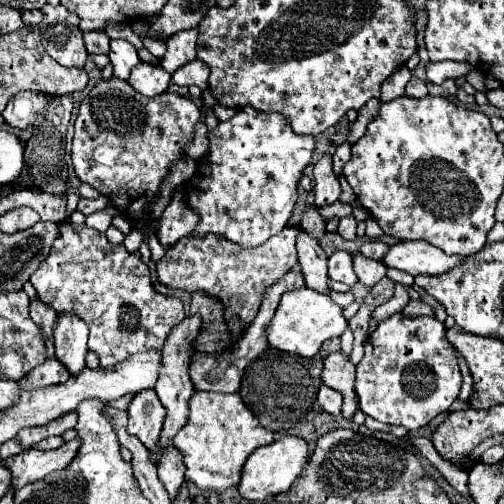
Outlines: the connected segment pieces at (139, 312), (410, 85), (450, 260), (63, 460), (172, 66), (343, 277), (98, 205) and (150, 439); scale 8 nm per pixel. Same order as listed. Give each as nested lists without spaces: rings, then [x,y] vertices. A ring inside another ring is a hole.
[[[61,222],[61,236],[55,240],[49,256],[33,272],[31,284],[37,290],[39,300],[49,304],[49,308],[53,308],[57,314],[71,312],[89,326],[89,350],[99,356],[101,368],[119,364],[121,360],[127,360],[137,352],[149,352],[149,348],[153,346],[163,346],[173,326],[177,326],[177,322],[185,318],[181,300],[161,296],[153,290],[149,268],[141,262],[141,256],[137,252],[129,254],[123,244],[109,244],[105,234],[89,226],[85,226],[81,232],[75,232],[69,222]]]
[[[411,78],[407,82],[407,88],[405,88],[405,94],[411,96],[411,98],[419,98],[419,96],[427,96],[427,84],[419,78]]]
[[[415,240],[415,242],[397,242],[389,246],[389,252],[381,262],[387,268],[397,268],[411,276],[417,274],[435,276],[449,272],[449,268],[461,264],[461,260],[463,260],[461,256],[447,256],[439,248],[433,248],[423,240]]]
[[[79,438],[67,442],[61,448],[51,450],[51,452],[41,452],[35,448],[23,450],[21,454],[3,460],[3,464],[5,464],[5,468],[11,470],[13,488],[19,490],[25,484],[41,480],[55,470],[67,468],[69,462],[75,458],[77,450],[79,450]]]
[[[195,28],[187,32],[177,32],[177,36],[171,36],[167,40],[167,52],[161,58],[161,66],[173,74],[177,68],[195,60],[195,40],[197,40]]]
[[[335,252],[329,256],[329,276],[337,282],[345,282],[347,286],[353,286],[357,282],[357,276],[353,272],[353,258],[349,252]]]
[[[99,196],[97,200],[87,200],[87,198],[81,198],[81,200],[79,200],[77,210],[79,210],[79,212],[83,212],[85,216],[89,216],[89,214],[93,214],[93,212],[101,210],[105,204],[107,204],[107,198],[105,198],[105,196]]]
[[[155,390],[135,394],[127,412],[129,412],[127,432],[137,436],[145,444],[145,448],[153,452],[153,448],[157,448],[157,436],[161,434],[161,424],[165,420],[165,408],[159,402]]]

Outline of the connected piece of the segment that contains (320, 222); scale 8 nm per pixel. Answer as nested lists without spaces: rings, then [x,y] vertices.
[[[305,208],[303,220],[301,220],[301,228],[305,228],[305,232],[309,232],[309,236],[313,236],[315,240],[319,240],[325,234],[325,220],[319,216],[319,208]]]

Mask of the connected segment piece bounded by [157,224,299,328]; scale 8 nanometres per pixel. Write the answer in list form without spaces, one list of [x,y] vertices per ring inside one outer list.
[[[297,224],[287,226],[257,248],[241,248],[239,244],[231,244],[219,236],[187,236],[185,240],[179,240],[175,246],[171,246],[157,262],[157,282],[167,288],[185,290],[189,294],[207,292],[209,296],[217,296],[221,304],[225,304],[225,320],[239,316],[241,324],[247,328],[259,312],[265,290],[297,264],[297,232]]]

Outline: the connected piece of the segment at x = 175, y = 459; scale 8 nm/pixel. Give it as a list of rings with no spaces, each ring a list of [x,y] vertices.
[[[171,444],[165,460],[161,460],[159,464],[159,478],[165,486],[165,490],[169,492],[169,498],[173,500],[181,488],[181,480],[185,480],[185,466],[181,464],[181,452],[177,452],[177,448]]]

